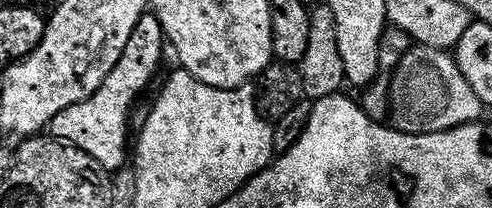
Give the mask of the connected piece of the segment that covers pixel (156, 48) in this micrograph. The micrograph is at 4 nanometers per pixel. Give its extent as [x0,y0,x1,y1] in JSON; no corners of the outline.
[59,16,167,172]

